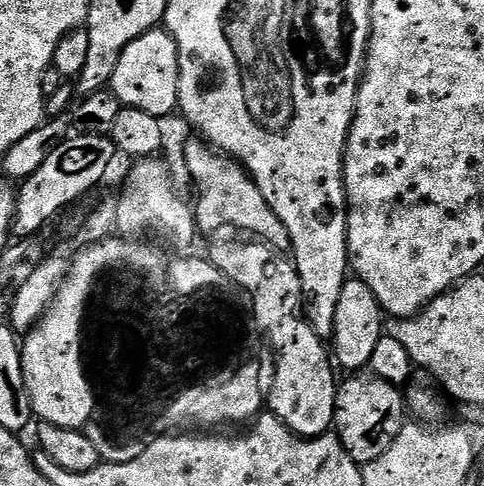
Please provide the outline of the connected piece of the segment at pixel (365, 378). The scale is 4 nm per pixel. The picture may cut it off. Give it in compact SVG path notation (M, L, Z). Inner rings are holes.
M351 373L347 380L338 384L335 392L334 434L338 435L341 445L360 465L377 461L381 453L389 449L396 440L405 422L405 395L400 388L394 387L385 377L370 373Z

